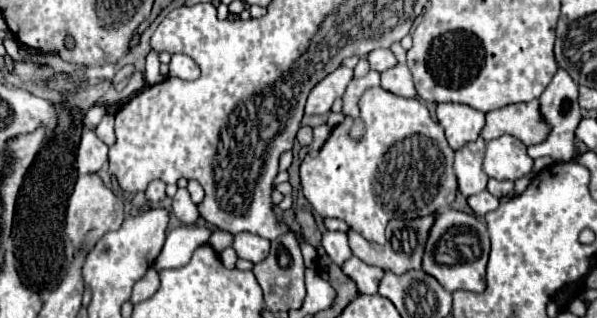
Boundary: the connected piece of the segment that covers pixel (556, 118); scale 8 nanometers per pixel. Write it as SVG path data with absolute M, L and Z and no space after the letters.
M559 68L553 76L553 80L549 82L549 86L545 88L545 92L541 94L541 114L543 118L547 118L547 122L551 122L553 130L551 130L551 138L547 138L547 142L541 142L539 146L529 146L529 156L533 160L541 158L541 156L551 156L555 162L569 162L573 158L573 148L575 148L575 130L581 122L581 108L579 108L579 86L573 82L573 78L567 74L567 70Z

